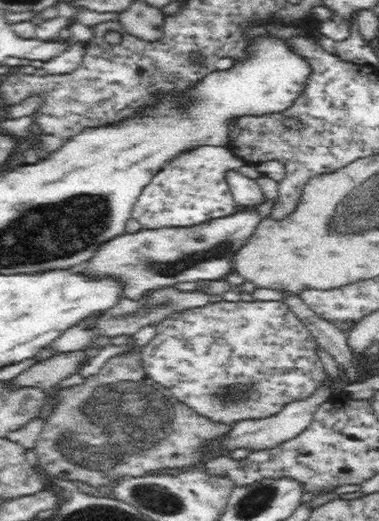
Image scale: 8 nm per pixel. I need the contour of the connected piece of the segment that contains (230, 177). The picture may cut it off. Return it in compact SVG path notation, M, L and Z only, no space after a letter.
M237 169L231 170L227 174L227 183L229 183L231 194L241 210L256 210L260 204L267 202L265 194L263 194L263 190L257 185L257 182L246 177Z

